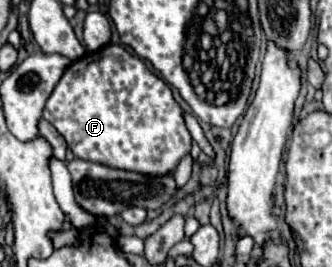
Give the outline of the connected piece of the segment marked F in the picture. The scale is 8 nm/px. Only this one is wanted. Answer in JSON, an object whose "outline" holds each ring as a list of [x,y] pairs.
{"outline":[[[107,44],[97,52],[99,54],[79,58],[65,70],[45,104],[43,118],[55,126],[55,130],[65,138],[67,148],[81,160],[149,176],[173,172],[179,160],[191,150],[191,134],[183,122],[181,106],[173,100],[169,86],[157,78],[143,60],[129,54],[119,44]]]}

